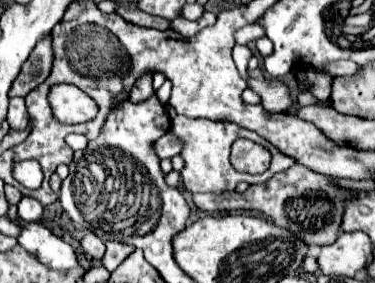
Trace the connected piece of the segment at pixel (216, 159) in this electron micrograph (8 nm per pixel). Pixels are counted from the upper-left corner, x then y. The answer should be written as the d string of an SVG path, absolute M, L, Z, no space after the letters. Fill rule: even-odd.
M176 115L172 119L172 127L170 127L170 133L174 133L176 137L180 137L184 141L184 149L182 149L182 157L186 161L186 167L182 169L182 183L184 187L190 191L190 193L222 193L222 191L234 191L236 185L240 181L246 181L246 183L264 183L268 181L270 177L274 177L276 173L280 171L286 171L288 167L294 165L294 159L286 157L284 153L280 153L276 147L264 141L262 137L258 137L254 131L248 131L248 129L242 129L234 123L228 123L228 121L210 121L210 119L190 119L190 117L182 117L182 115ZM238 137L244 137L244 139L252 140L262 146L266 147L271 155L270 169L264 171L262 175L248 175L248 173L238 173L228 157L230 157L230 145L234 139Z

